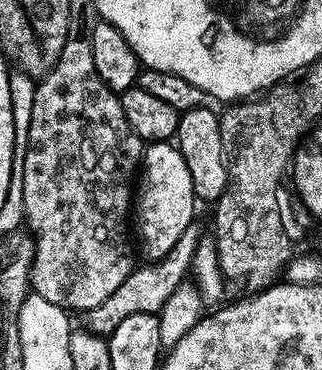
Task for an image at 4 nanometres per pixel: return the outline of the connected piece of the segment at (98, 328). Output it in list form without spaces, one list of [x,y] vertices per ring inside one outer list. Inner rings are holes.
[[[197,221],[190,222],[188,228],[184,228],[184,236],[176,240],[172,252],[168,252],[153,264],[146,264],[150,266],[135,265],[134,270],[124,280],[124,284],[120,284],[120,288],[116,288],[116,292],[112,292],[108,300],[103,300],[101,304],[96,304],[96,308],[85,311],[85,329],[93,334],[109,336],[112,332],[116,332],[116,328],[120,328],[123,320],[128,320],[128,316],[158,315],[164,308],[164,304],[168,304],[168,296],[172,296],[176,288],[183,286],[191,273],[196,248],[204,237],[204,231],[198,225]]]

